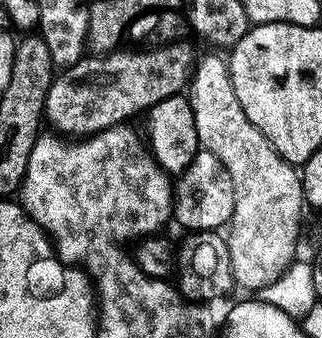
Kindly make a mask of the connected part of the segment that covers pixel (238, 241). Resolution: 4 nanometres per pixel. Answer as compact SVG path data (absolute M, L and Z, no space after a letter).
M211 55L215 56L203 56L200 60L198 57L189 81L189 99L193 118L197 122L197 138L200 149L217 154L225 170L229 170L229 178L233 178L235 206L225 236L229 246L229 262L233 262L233 278L240 289L260 290L292 267L291 259L295 256L295 242L299 236L299 219L305 213L303 182L296 165L281 158L277 150L269 146L265 134L261 134L261 130L257 130L257 126L245 118L245 110L241 110L241 102L237 102L237 94L233 94L228 61L219 57L222 55Z

